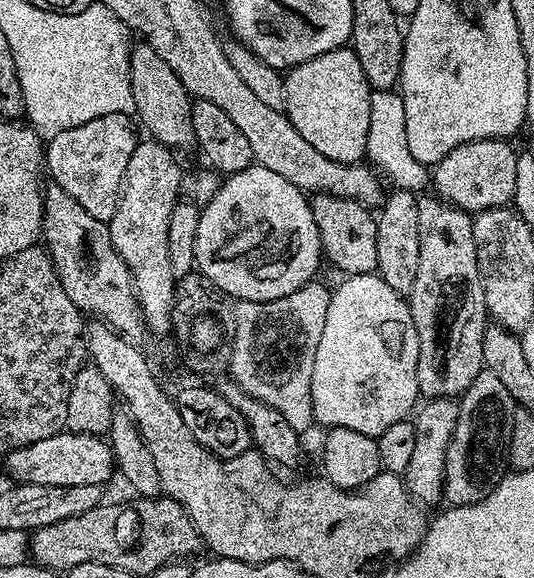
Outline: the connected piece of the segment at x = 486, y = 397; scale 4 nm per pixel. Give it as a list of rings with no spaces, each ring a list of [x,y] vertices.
[[[483,370],[475,378],[459,399],[459,416],[457,429],[453,429],[449,449],[445,453],[443,469],[443,499],[452,507],[471,507],[480,503],[497,486],[505,474],[505,444],[511,437],[511,422],[515,420],[517,404],[516,396],[505,385],[501,385],[501,377],[497,373]]]

